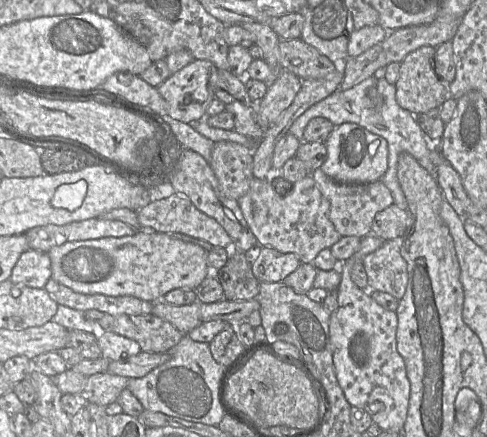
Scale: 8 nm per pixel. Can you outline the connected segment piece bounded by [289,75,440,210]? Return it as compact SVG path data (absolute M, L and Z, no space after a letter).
M373 75L347 89L338 89L328 97L308 108L291 124L289 133L298 140L303 140L306 125L314 117L323 117L332 122L334 126L342 123L356 123L371 133L383 137L388 144L388 168L380 179L390 190L394 204L407 210L407 201L397 178L397 165L399 154L406 152L412 155L418 163L431 173L436 179L436 166L430 159L433 148L440 149L439 142L430 142L417 124L415 117L408 110L403 109L396 101L395 84L390 84L385 78L376 79Z

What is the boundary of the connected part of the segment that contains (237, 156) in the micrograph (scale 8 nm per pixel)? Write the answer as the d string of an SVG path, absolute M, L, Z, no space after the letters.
M214 142L209 165L229 198L238 200L248 192L254 177L252 152L235 142Z

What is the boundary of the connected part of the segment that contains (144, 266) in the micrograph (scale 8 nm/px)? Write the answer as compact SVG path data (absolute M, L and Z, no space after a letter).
M139 229L131 236L66 242L47 253L51 261L51 278L75 292L133 296L152 303L162 300L166 293L177 288L195 290L212 273L207 264L208 252L203 247L153 229Z

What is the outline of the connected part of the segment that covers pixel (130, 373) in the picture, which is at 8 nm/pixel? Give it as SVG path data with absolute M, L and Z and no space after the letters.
M141 351L135 356L111 361L107 371L111 374L127 378L141 378L168 360L168 353L149 353Z

